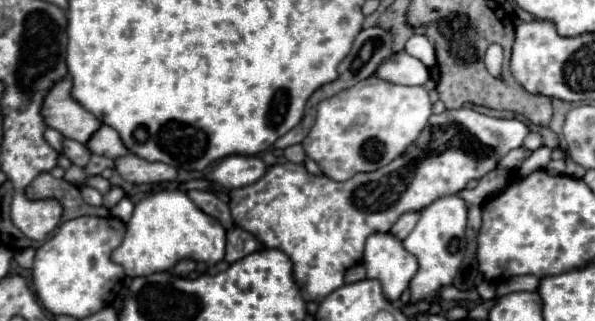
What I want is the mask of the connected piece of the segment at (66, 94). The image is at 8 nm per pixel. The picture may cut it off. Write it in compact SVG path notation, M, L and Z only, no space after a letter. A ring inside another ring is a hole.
M65 77L63 81L59 81L47 93L41 113L43 113L45 123L57 129L63 137L69 137L87 145L91 135L103 123L71 97L71 87L73 87L71 77Z

